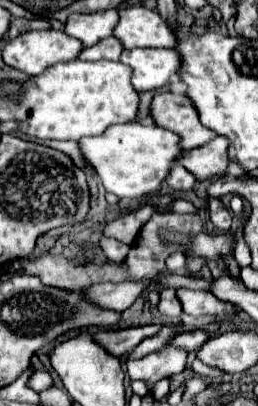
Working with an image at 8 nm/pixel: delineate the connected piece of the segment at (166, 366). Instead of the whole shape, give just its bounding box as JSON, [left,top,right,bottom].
[127,345,187,389]

